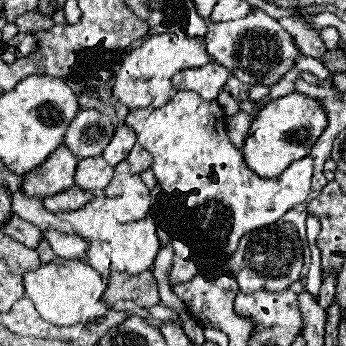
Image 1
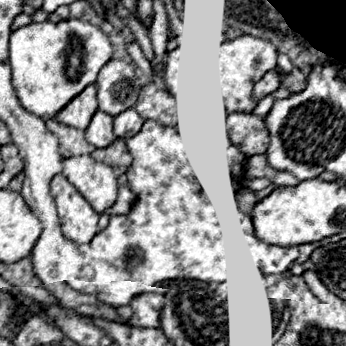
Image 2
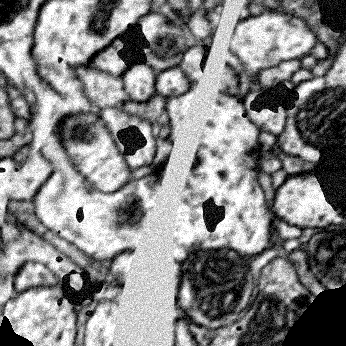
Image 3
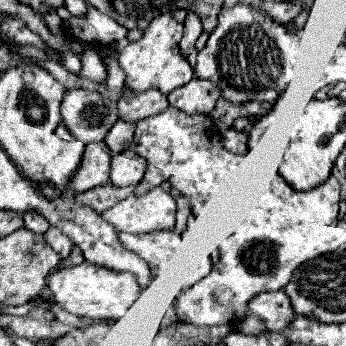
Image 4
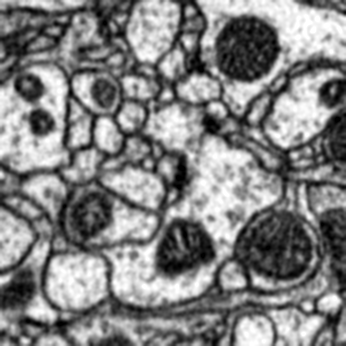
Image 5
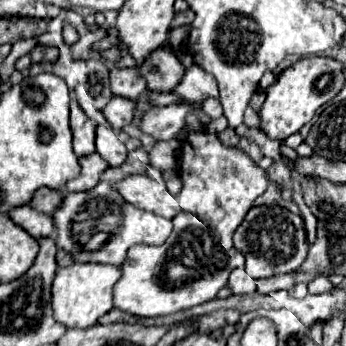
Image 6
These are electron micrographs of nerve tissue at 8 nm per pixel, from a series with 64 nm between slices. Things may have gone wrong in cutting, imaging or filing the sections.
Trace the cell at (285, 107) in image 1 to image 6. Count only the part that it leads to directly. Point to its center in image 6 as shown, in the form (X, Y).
(292, 102)

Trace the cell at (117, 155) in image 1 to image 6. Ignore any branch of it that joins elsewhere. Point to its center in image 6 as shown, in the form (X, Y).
(120, 113)

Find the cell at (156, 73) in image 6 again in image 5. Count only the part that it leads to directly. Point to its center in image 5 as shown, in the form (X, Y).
(171, 67)

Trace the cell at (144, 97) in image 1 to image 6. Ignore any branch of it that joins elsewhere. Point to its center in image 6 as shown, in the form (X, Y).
(145, 21)

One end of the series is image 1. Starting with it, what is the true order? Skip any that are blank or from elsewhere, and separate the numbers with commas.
1, 4, 2, 3, 5, 6

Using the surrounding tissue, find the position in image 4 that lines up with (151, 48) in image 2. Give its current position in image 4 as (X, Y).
(101, 62)

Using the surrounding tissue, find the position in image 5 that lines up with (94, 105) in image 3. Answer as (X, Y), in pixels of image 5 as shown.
(85, 186)

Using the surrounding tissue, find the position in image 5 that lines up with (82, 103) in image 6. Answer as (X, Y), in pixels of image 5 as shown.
(81, 92)

